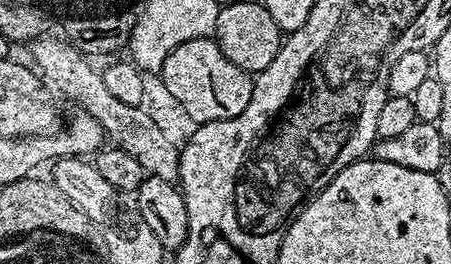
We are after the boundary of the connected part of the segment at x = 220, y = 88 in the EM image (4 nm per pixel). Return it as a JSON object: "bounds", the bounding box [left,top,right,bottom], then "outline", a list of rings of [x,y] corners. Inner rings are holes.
{"bounds":[161,38,253,124],"outline":[[[214,38],[185,41],[165,57],[161,72],[165,88],[185,107],[197,124],[237,117],[249,105],[253,79],[241,70],[215,43]]]}

